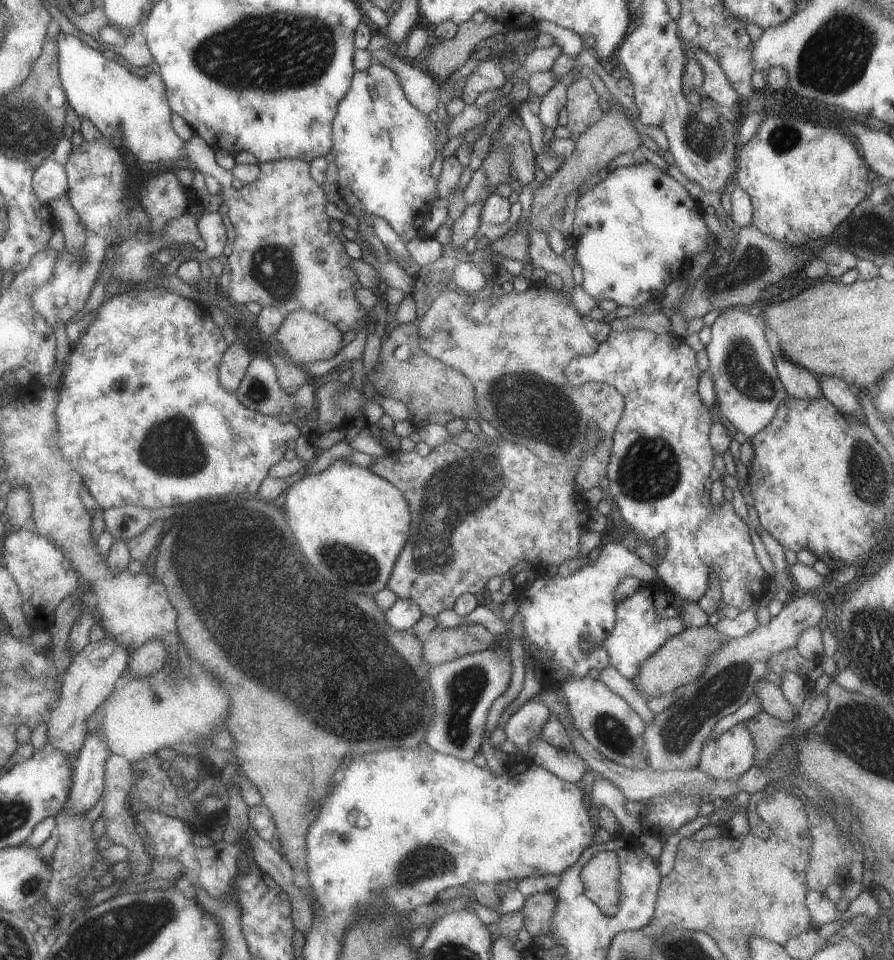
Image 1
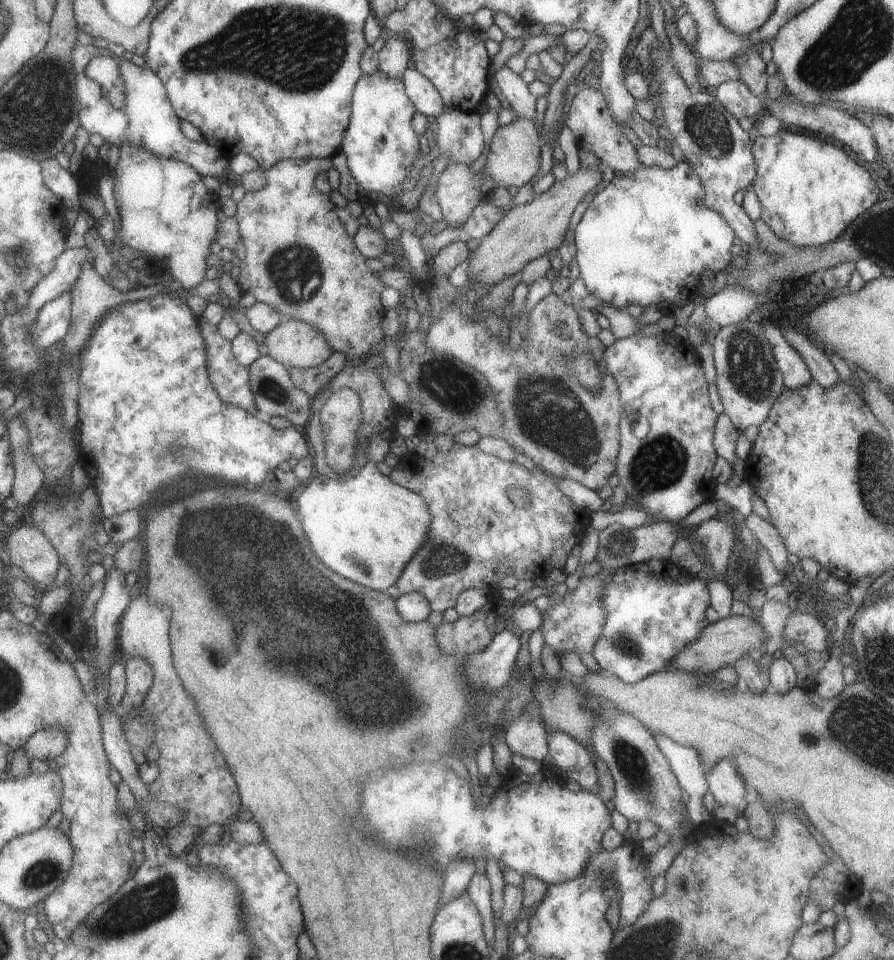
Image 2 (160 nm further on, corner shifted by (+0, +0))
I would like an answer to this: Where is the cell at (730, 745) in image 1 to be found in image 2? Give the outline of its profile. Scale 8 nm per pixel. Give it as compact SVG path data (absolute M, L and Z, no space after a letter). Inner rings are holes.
M721 758L715 766L706 768L705 781L716 805L730 805L742 815L747 806L745 784L729 758Z

